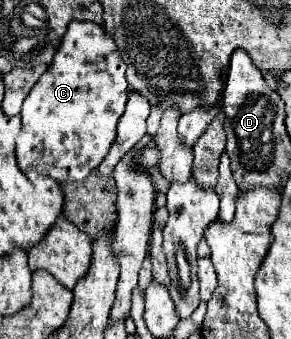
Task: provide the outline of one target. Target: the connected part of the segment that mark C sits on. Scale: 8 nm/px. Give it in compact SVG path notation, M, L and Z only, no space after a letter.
M70 22L54 62L24 100L22 134L16 140L18 168L28 180L38 176L50 176L60 184L84 180L106 158L126 100L126 64L114 40L98 24Z

